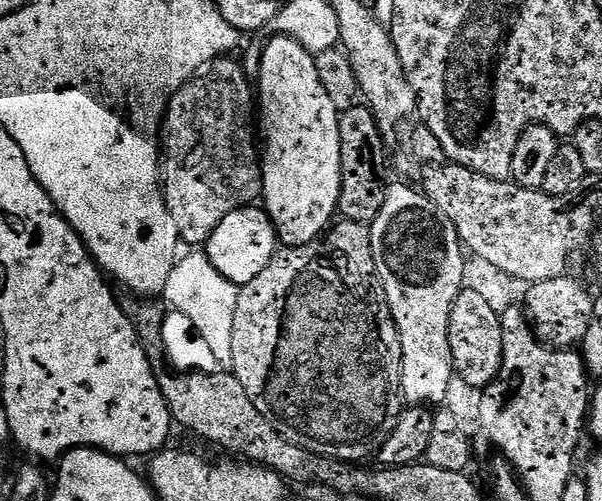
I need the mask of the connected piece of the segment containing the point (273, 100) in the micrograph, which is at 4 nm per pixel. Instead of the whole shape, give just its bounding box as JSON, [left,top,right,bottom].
[257,37,341,248]

